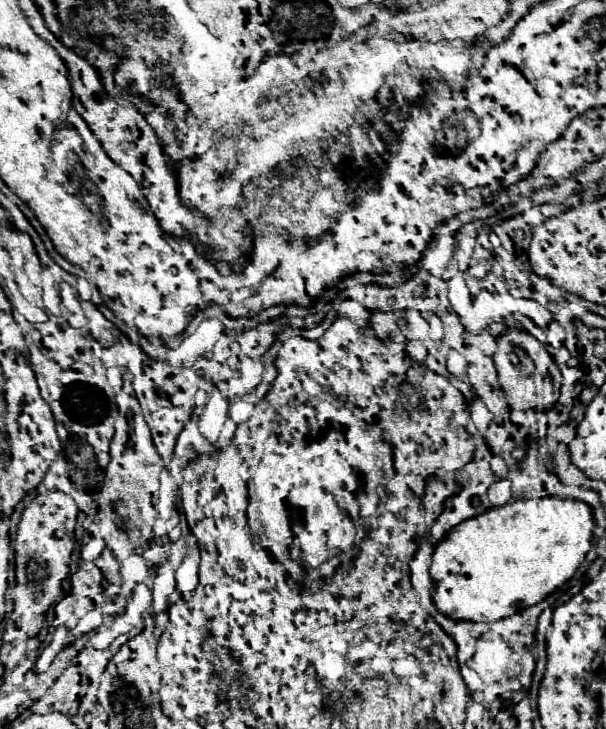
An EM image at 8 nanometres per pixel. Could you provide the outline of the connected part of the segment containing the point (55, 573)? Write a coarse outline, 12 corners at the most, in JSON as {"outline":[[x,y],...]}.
{"outline":[[40,493],[12,539],[4,641],[30,637],[74,549],[76,501]]}

